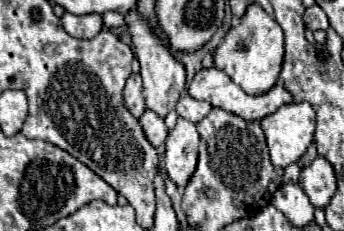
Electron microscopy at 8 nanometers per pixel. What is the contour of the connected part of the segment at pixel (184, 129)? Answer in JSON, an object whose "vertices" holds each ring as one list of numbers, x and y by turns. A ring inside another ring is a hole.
{"vertices":[[178,117,176,127,168,133,168,139,166,139,164,169,180,189,186,187,188,179,196,169,198,141,200,141,200,135,196,131,196,125,184,117]]}

